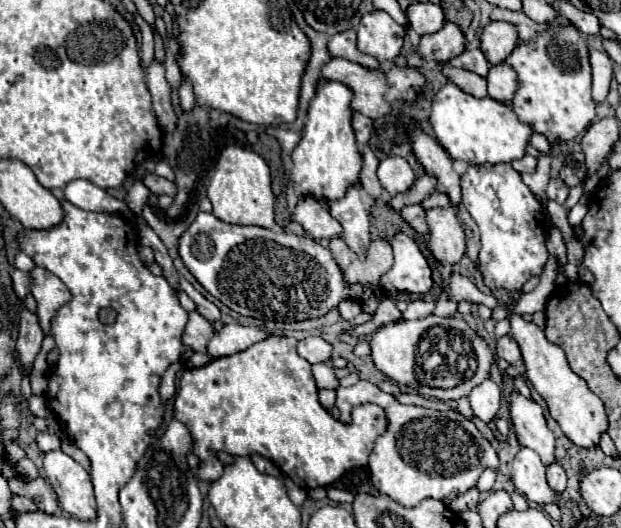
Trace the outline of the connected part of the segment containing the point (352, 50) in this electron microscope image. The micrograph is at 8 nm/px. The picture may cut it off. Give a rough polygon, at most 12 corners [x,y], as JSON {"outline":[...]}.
{"outline":[[356,30],[332,36],[328,50],[334,58],[380,66],[356,48]]}

